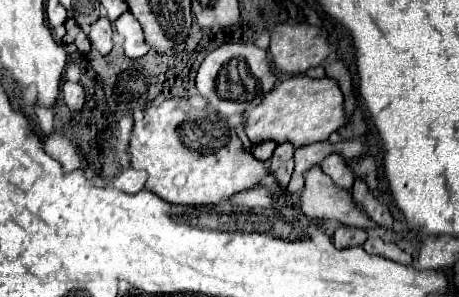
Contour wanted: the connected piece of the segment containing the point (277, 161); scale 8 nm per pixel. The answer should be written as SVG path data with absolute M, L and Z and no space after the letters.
M285 142L285 144L279 144L269 160L269 168L271 168L271 176L275 178L277 186L283 190L287 188L289 180L291 180L291 174L293 174L293 152L295 148Z

